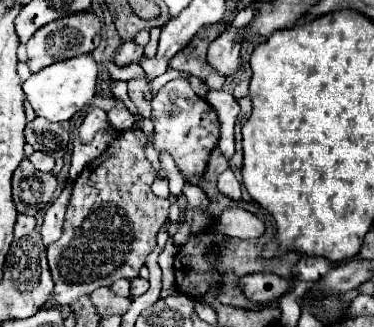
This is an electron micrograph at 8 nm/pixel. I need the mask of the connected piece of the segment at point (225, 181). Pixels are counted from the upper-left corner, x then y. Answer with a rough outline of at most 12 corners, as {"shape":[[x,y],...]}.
{"shape":[[231,169],[219,175],[219,191],[239,201],[241,183]]}

